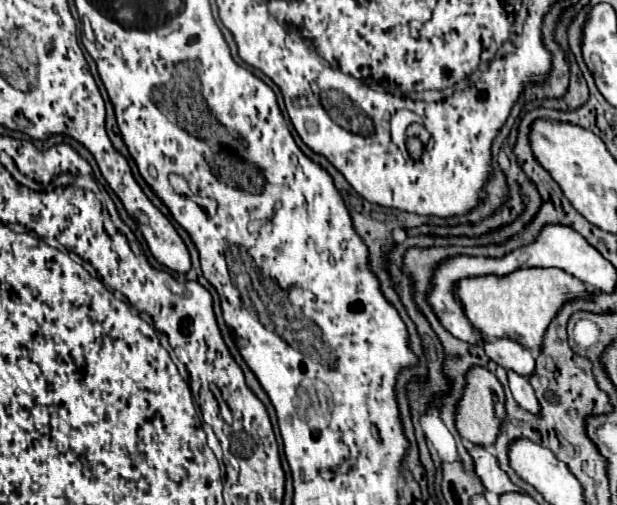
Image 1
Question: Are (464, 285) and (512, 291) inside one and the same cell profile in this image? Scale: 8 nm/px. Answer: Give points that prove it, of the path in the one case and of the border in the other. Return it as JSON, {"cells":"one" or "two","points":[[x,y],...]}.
{"cells":"one","points":[[488,288]]}

